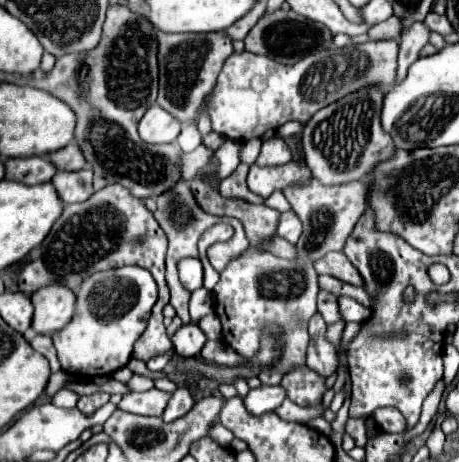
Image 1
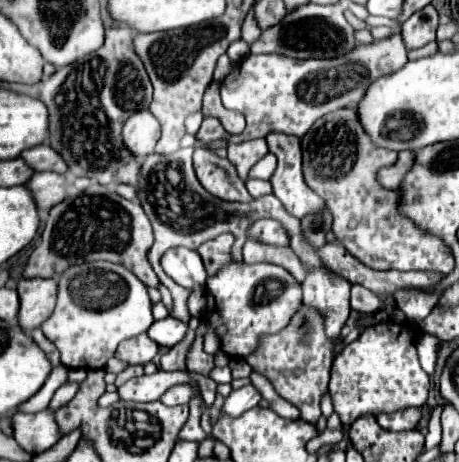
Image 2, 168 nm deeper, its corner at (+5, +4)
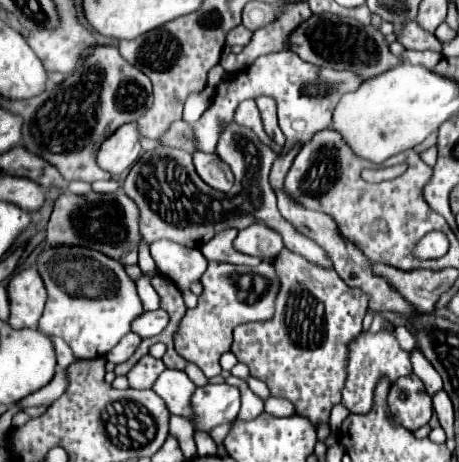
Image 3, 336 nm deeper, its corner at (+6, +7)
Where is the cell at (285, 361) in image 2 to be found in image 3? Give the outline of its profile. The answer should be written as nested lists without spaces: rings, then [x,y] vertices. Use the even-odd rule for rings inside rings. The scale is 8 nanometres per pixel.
[[[283,249],[273,259],[273,267],[281,281],[275,299],[275,315],[269,321],[251,321],[235,327],[231,351],[241,363],[249,367],[251,377],[267,383],[273,397],[283,397],[291,401],[297,415],[309,419],[317,427],[319,423],[329,423],[331,407],[341,401],[341,389],[345,387],[347,379],[349,345],[363,331],[361,323],[367,313],[369,295],[357,287],[349,287],[335,269],[315,265],[289,249]]]

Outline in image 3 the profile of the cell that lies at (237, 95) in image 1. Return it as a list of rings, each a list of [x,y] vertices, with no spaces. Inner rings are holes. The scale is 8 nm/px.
[[[283,51],[283,53],[271,53],[259,57],[249,69],[243,69],[237,75],[229,75],[219,87],[215,101],[211,107],[201,115],[201,119],[193,125],[197,149],[205,153],[213,153],[219,137],[219,123],[233,121],[233,113],[237,105],[249,97],[261,97],[269,95],[277,101],[279,111],[279,125],[281,131],[287,137],[280,156],[289,152],[293,145],[307,143],[315,133],[331,127],[331,113],[337,101],[343,97],[343,93],[349,93],[361,85],[361,79],[355,73],[349,71],[333,71],[333,69],[321,69],[315,65],[309,65],[301,61],[295,53]]]

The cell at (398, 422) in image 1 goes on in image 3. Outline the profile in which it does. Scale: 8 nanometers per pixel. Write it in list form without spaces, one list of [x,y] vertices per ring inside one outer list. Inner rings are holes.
[[[413,373],[399,377],[391,385],[387,403],[393,419],[409,431],[417,431],[419,427],[427,425],[433,415],[431,397],[425,391],[423,381]]]

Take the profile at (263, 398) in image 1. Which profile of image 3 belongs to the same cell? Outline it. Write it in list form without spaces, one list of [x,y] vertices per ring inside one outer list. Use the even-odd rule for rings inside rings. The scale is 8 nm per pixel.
[[[207,383],[197,387],[191,395],[191,411],[193,411],[193,429],[209,433],[213,427],[223,423],[233,423],[241,405],[241,395],[237,387],[227,383],[213,385]]]

